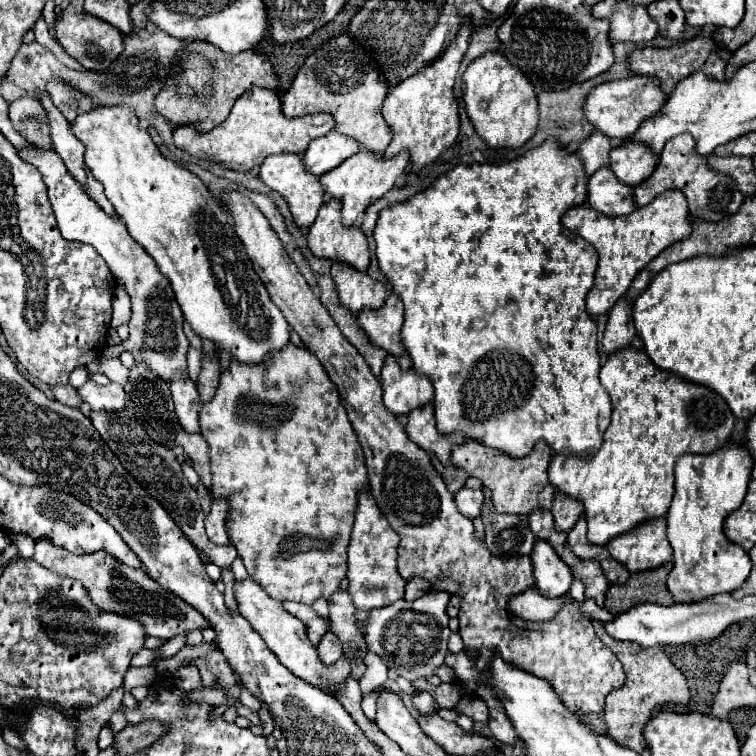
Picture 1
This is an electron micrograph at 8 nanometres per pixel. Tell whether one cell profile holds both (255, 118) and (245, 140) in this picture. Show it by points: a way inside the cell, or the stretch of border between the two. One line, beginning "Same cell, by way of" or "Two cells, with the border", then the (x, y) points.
Same cell, by way of (251, 127)

